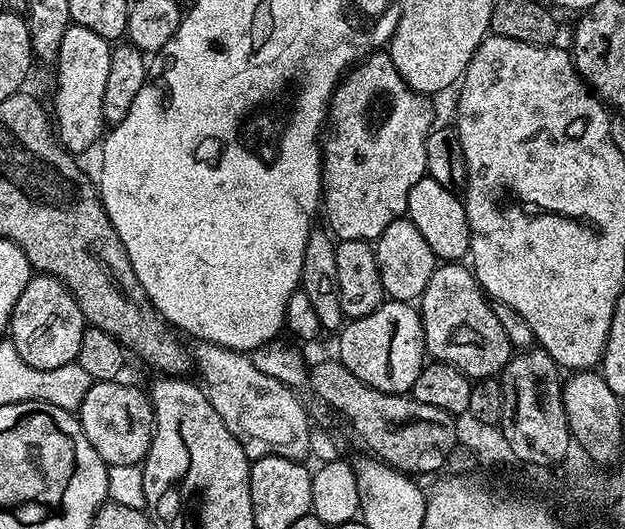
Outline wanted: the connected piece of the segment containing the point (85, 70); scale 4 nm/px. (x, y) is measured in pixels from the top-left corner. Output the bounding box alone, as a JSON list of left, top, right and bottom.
[53,26,113,153]

